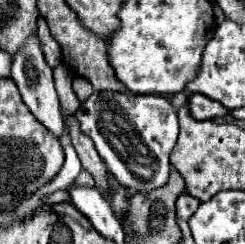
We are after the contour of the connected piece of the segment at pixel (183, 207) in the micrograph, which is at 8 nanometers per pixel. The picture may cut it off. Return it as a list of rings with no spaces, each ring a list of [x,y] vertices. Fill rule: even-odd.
[[[183,193],[183,195],[177,199],[177,203],[175,203],[177,217],[179,217],[179,219],[185,219],[185,221],[195,213],[197,207],[199,207],[199,201],[197,201],[195,197],[191,197],[189,193]]]

